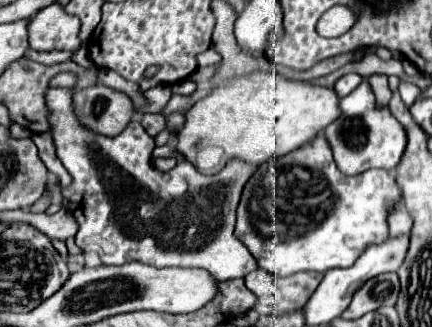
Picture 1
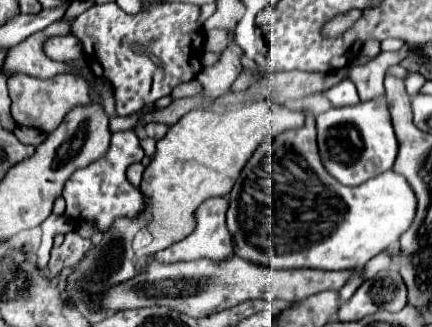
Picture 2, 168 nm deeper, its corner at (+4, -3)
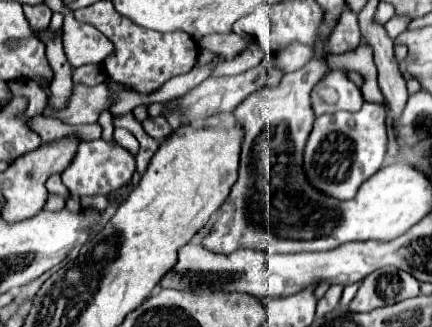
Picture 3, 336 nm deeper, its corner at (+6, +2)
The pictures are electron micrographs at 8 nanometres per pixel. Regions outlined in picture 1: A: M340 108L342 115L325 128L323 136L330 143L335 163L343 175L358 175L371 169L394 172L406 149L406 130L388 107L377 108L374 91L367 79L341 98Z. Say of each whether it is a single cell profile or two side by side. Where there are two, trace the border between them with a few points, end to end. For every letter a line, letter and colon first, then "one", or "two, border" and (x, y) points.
A: one

